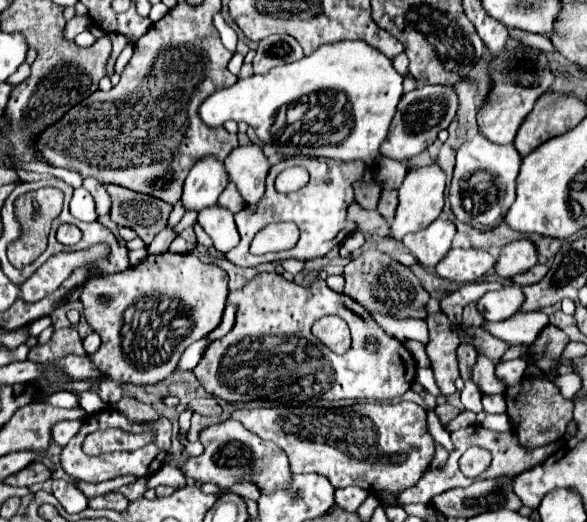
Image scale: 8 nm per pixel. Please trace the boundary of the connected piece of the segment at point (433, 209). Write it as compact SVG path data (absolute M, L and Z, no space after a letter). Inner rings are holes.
M436 163L428 165L428 167L420 167L420 169L406 175L406 179L402 181L402 185L398 189L400 203L398 203L398 209L396 209L396 217L390 225L392 237L396 241L402 241L406 233L426 229L434 219L438 219L438 215L444 207L444 187L446 187L446 175Z

